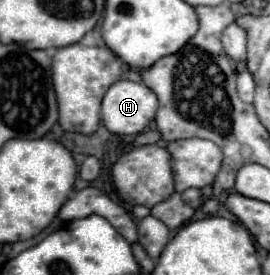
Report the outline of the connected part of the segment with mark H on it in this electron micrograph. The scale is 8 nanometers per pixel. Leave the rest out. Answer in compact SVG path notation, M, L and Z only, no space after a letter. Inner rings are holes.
M120 79L102 99L102 123L116 135L138 135L156 115L158 97L144 83Z

